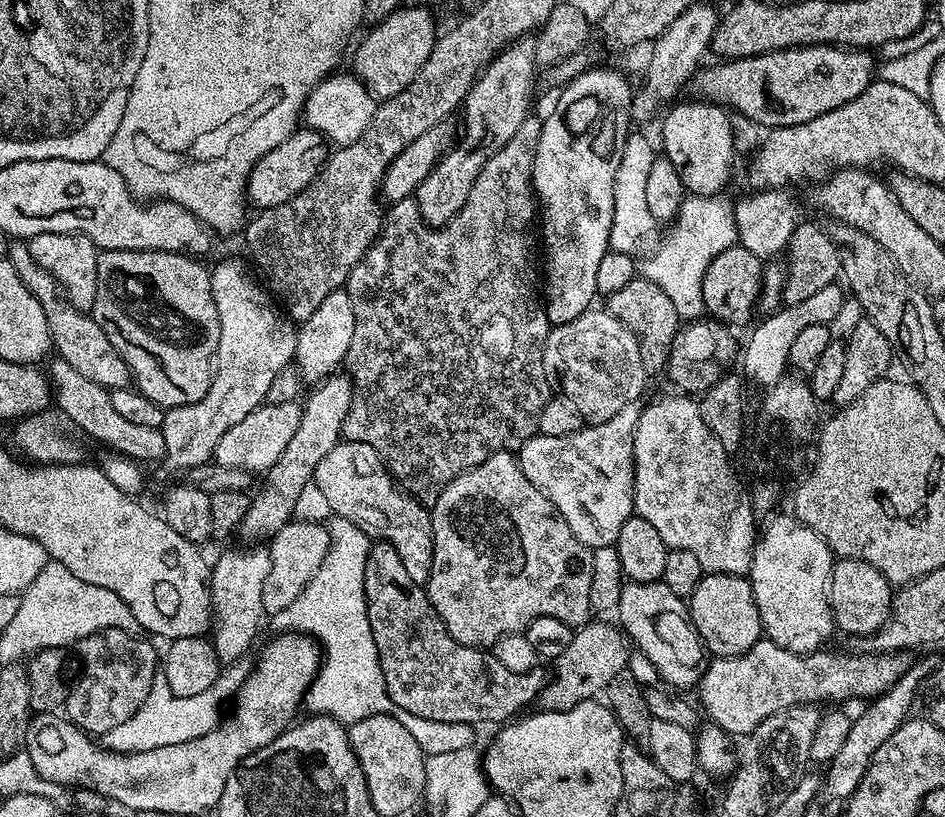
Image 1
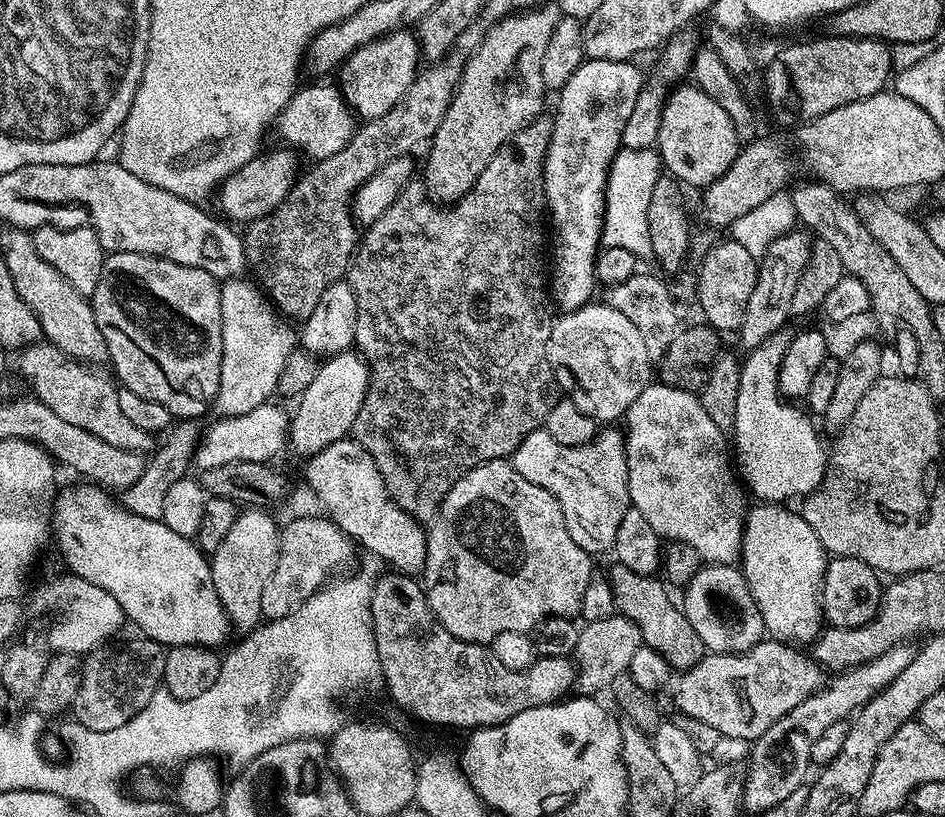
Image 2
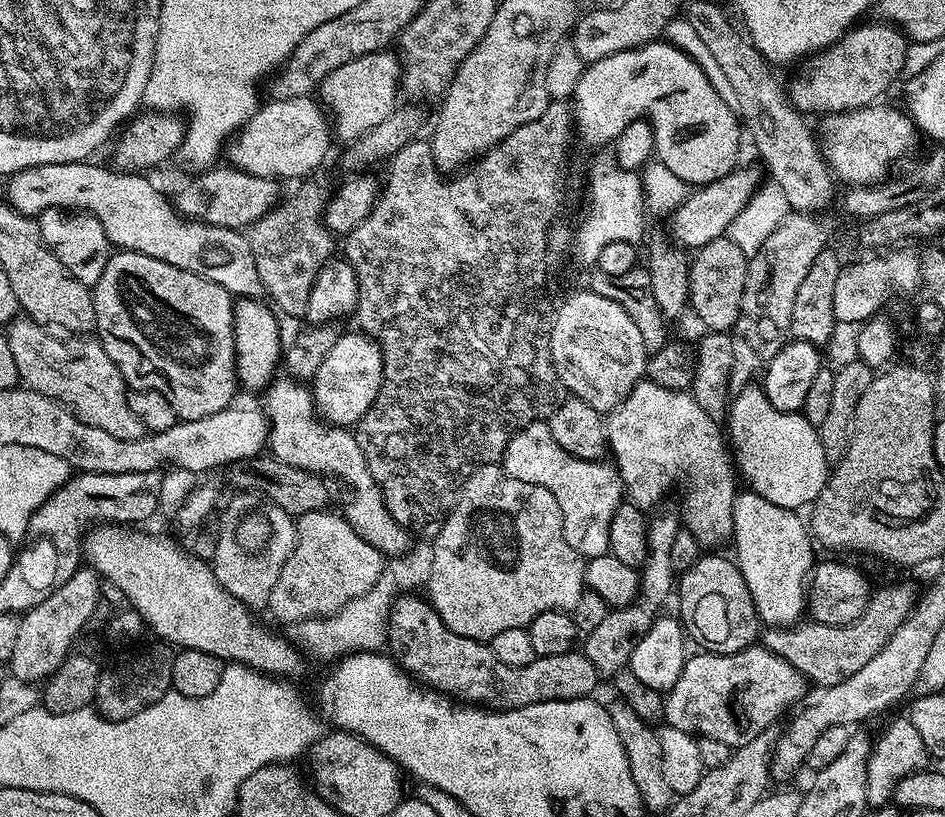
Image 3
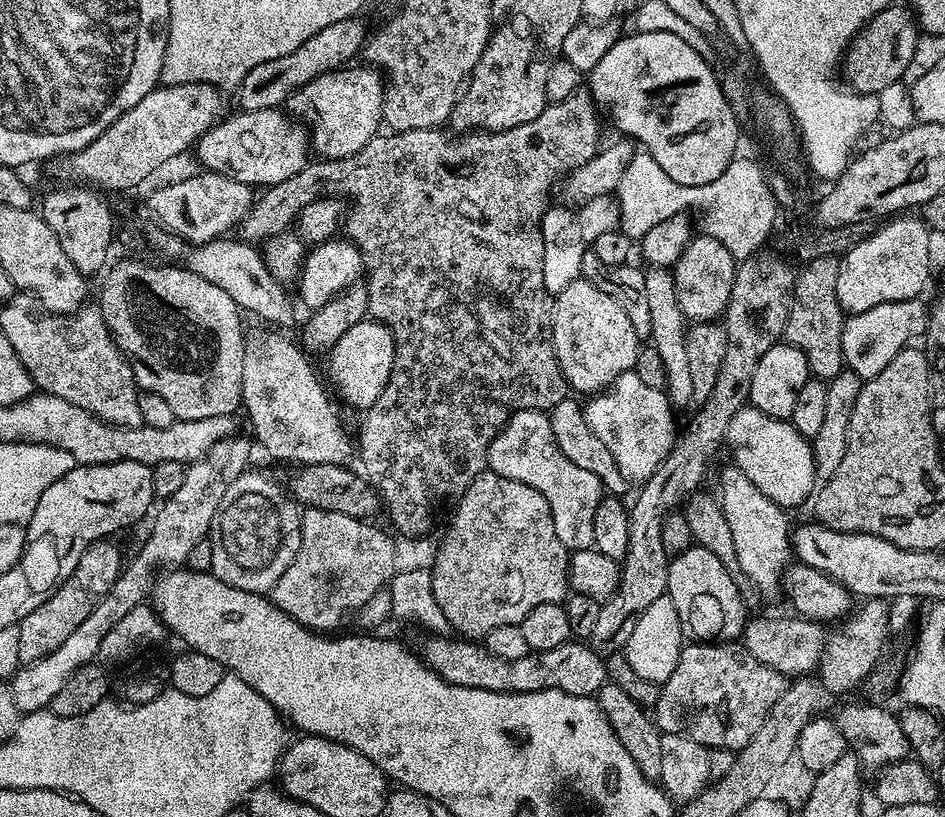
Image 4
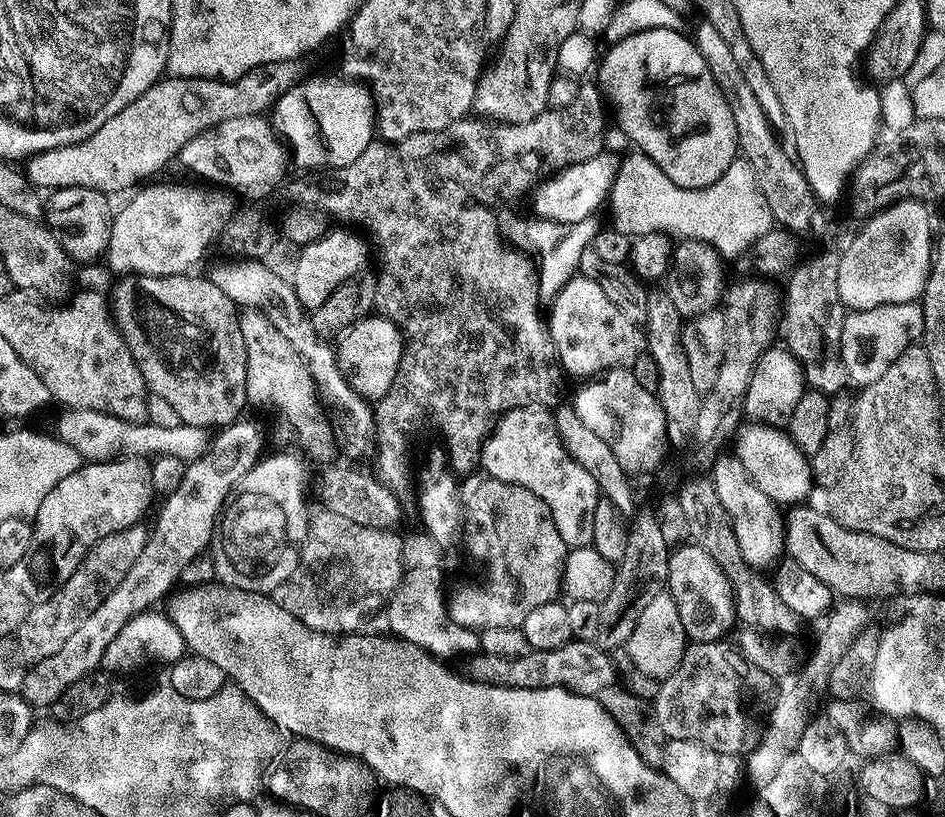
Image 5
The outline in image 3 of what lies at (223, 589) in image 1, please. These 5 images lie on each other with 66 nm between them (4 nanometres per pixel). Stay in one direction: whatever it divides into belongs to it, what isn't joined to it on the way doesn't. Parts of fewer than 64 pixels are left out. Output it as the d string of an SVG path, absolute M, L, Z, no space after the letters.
M259 492L235 493L236 497L224 508L218 523L218 550L214 550L214 558L210 561L212 573L218 582L234 599L253 610L263 609L270 598L270 590L274 590L274 582L278 582L278 574L282 574L282 566L296 545L296 526L293 517L289 516L282 506L268 500Z

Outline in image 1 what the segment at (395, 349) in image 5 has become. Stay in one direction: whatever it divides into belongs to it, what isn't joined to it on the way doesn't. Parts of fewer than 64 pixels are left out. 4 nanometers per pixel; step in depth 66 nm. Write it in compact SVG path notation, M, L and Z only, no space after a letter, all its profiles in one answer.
M333 374L309 392L312 393L308 401L306 396L300 409L300 421L298 430L294 430L294 438L290 438L286 450L279 452L273 459L276 461L269 466L260 493L252 496L250 510L246 510L246 518L242 518L238 532L241 537L244 535L248 539L245 541L267 541L297 515L300 495L313 483L318 462L322 462L322 458L326 458L326 454L330 454L330 450L341 443L346 414L352 405L351 379L344 374Z

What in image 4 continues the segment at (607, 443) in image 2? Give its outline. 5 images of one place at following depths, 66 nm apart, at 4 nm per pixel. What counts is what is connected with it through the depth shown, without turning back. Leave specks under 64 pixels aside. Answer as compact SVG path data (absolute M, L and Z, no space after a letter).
M526 410L515 412L507 426L494 438L488 447L488 468L502 478L514 478L518 482L526 482L526 486L534 486L550 502L550 510L554 514L554 530L558 530L558 538L572 551L577 552L583 548L594 545L594 512L598 510L602 499L602 485L590 470L582 470L558 450L558 442L554 442L554 430L550 430L548 413Z

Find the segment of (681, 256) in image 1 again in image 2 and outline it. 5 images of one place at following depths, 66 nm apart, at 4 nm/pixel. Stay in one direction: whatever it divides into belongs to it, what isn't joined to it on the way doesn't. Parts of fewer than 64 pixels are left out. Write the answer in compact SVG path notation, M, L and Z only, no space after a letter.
M621 147L612 160L612 169L605 186L604 231L600 233L603 247L622 246L637 258L652 256L648 207L650 194L662 175L662 161L655 147L628 149Z

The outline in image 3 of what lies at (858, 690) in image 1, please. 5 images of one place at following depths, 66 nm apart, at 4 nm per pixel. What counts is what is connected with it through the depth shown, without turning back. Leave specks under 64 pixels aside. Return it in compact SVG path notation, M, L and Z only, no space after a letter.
M753 646L725 656L721 652L700 650L697 656L689 655L685 659L682 674L678 674L678 682L674 682L672 689L663 697L662 716L667 727L718 739L731 750L735 750L750 742L751 739L757 738L764 731L771 729L775 725L775 720L788 707L791 709L793 706L799 705L805 696L804 675L794 666L790 666L790 662L786 662L786 658L774 654L769 648Z

